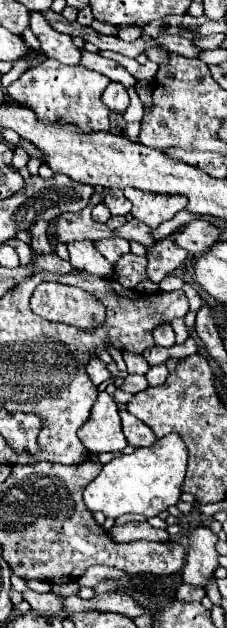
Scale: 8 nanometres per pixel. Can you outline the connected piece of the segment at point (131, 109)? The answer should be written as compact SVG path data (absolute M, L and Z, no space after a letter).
M134 88L128 90L130 105L123 115L126 123L141 121L144 116L143 105Z

